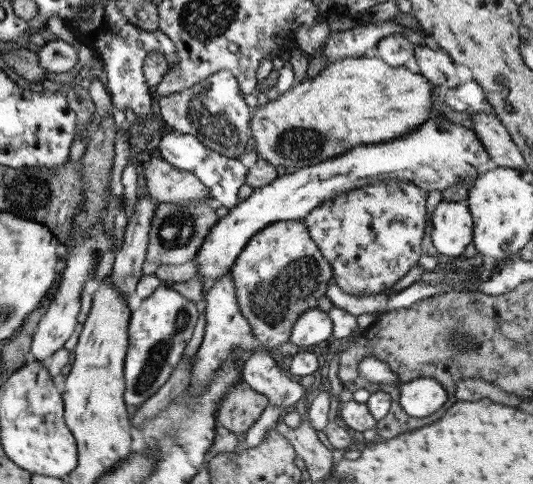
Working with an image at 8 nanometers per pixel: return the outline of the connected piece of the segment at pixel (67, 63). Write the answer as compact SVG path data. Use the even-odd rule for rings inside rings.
M57 39L37 48L36 53L42 69L50 73L62 74L74 69L78 62L79 52L68 42Z

